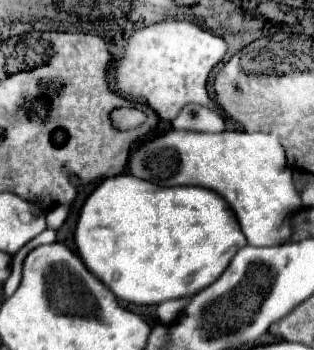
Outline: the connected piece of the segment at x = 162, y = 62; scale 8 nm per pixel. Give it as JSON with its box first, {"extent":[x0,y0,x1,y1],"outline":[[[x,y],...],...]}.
{"extent":[112,18,234,130],"outline":[[[166,18],[162,22],[138,28],[124,46],[124,54],[114,60],[112,70],[116,74],[116,88],[126,98],[142,98],[158,114],[160,120],[170,122],[186,104],[200,104],[212,108],[234,130],[234,124],[224,112],[210,100],[206,92],[206,80],[210,70],[224,58],[226,42],[212,32],[186,22]]]}

